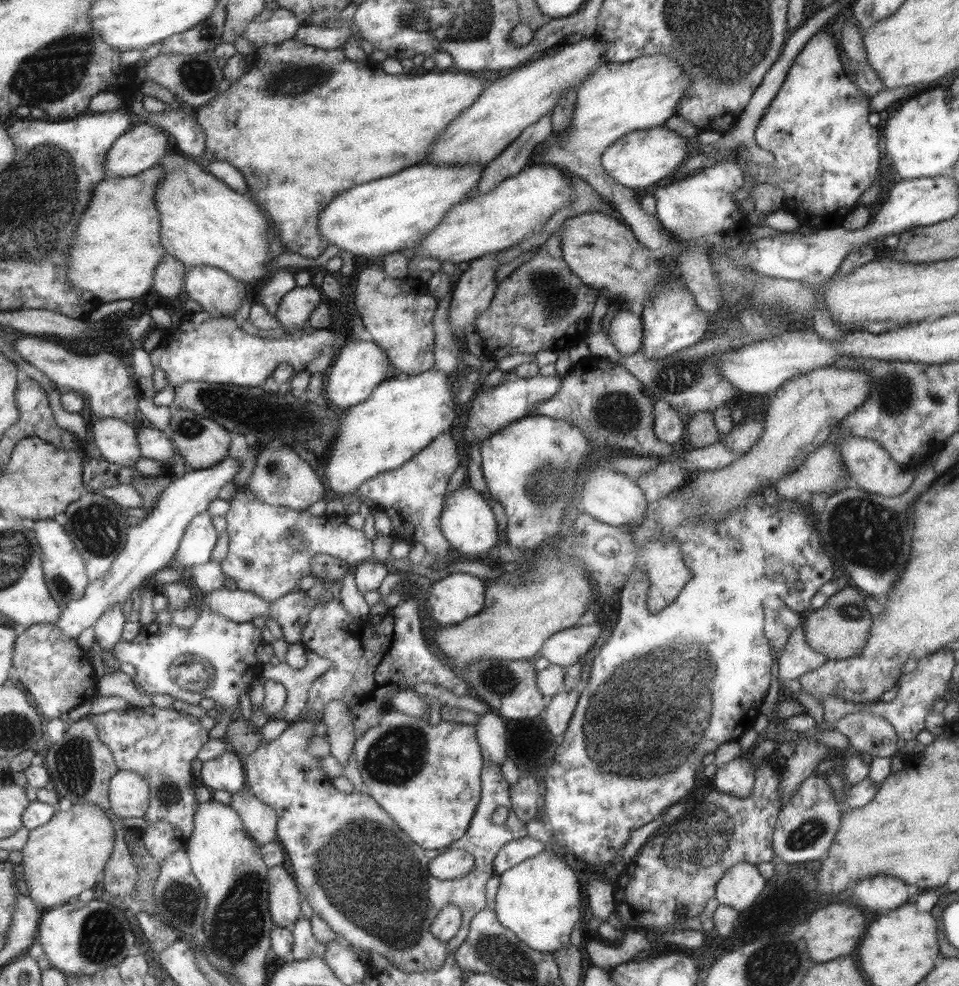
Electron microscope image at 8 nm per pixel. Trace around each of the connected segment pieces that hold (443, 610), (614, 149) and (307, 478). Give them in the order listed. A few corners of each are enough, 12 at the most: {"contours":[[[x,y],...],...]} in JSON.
{"contours":[[[454,572],[430,585],[429,614],[455,625],[484,608],[486,582]],[[633,130],[601,155],[621,186],[647,188],[680,170],[687,138]],[[265,448],[247,483],[255,500],[306,511],[327,497],[317,466]]]}

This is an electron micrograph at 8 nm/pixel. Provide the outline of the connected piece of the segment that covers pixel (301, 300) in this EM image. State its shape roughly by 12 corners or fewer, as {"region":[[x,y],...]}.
{"region":[[308,284],[289,289],[274,317],[286,332],[308,321],[322,291]]}

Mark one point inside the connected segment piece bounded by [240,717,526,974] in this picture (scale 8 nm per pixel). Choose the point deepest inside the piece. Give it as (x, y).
(369, 896)

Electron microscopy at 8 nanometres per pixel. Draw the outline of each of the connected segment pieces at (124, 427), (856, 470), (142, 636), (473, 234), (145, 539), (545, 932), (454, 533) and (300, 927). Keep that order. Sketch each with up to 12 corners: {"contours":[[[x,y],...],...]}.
{"contours":[[[101,418],[90,429],[107,462],[141,457],[132,424]],[[846,436],[839,450],[851,484],[904,494],[915,474],[878,442]],[[202,608],[191,629],[140,624],[112,648],[141,693],[221,712],[260,675],[252,622]],[[548,163],[474,191],[408,256],[465,263],[505,250],[568,205]],[[238,460],[172,477],[127,529],[106,573],[55,626],[75,639],[172,565],[189,522],[233,483]],[[545,847],[498,874],[499,924],[536,952],[570,944],[581,884]],[[466,481],[445,498],[439,530],[453,549],[486,558],[497,521]],[[301,916],[290,927],[294,960],[323,959],[327,944]]]}

